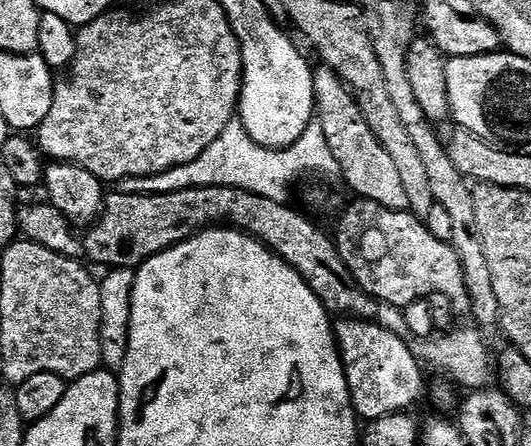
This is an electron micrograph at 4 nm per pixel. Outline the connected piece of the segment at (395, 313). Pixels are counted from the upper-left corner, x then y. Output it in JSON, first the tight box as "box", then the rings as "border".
{"box":[17,185,408,338],"border":[[[208,185],[198,189],[184,189],[183,191],[171,191],[170,193],[118,193],[109,191],[105,194],[105,203],[101,207],[99,216],[88,226],[85,238],[80,241],[74,226],[66,219],[54,205],[42,203],[42,205],[22,204],[17,210],[17,228],[20,236],[26,241],[33,241],[36,245],[47,247],[64,257],[80,258],[81,252],[85,252],[97,265],[112,267],[114,269],[137,269],[141,262],[149,257],[159,255],[167,251],[173,245],[186,241],[188,237],[195,236],[202,229],[225,226],[239,229],[243,233],[261,241],[272,251],[276,257],[281,257],[295,270],[300,277],[315,291],[319,303],[328,309],[330,314],[338,318],[356,317],[358,321],[373,321],[379,327],[391,331],[395,335],[408,338],[407,319],[404,312],[398,306],[389,305],[386,301],[375,299],[370,293],[364,293],[351,271],[343,263],[343,259],[337,256],[337,243],[332,236],[329,237],[313,221],[308,221],[299,210],[293,209],[292,204],[284,205],[275,203],[275,199],[263,199],[263,195],[255,195],[251,191],[243,191],[235,187],[223,187],[222,185]]]}

